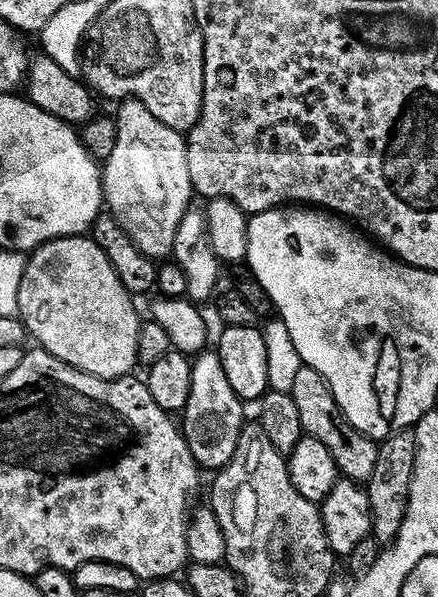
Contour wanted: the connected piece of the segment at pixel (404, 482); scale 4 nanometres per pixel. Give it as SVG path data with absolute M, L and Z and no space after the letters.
M413 429L394 430L377 443L375 469L371 469L371 477L364 484L364 488L369 498L373 518L371 534L382 545L389 544L399 533L399 525L403 521L407 500L409 500L416 452L417 433Z

